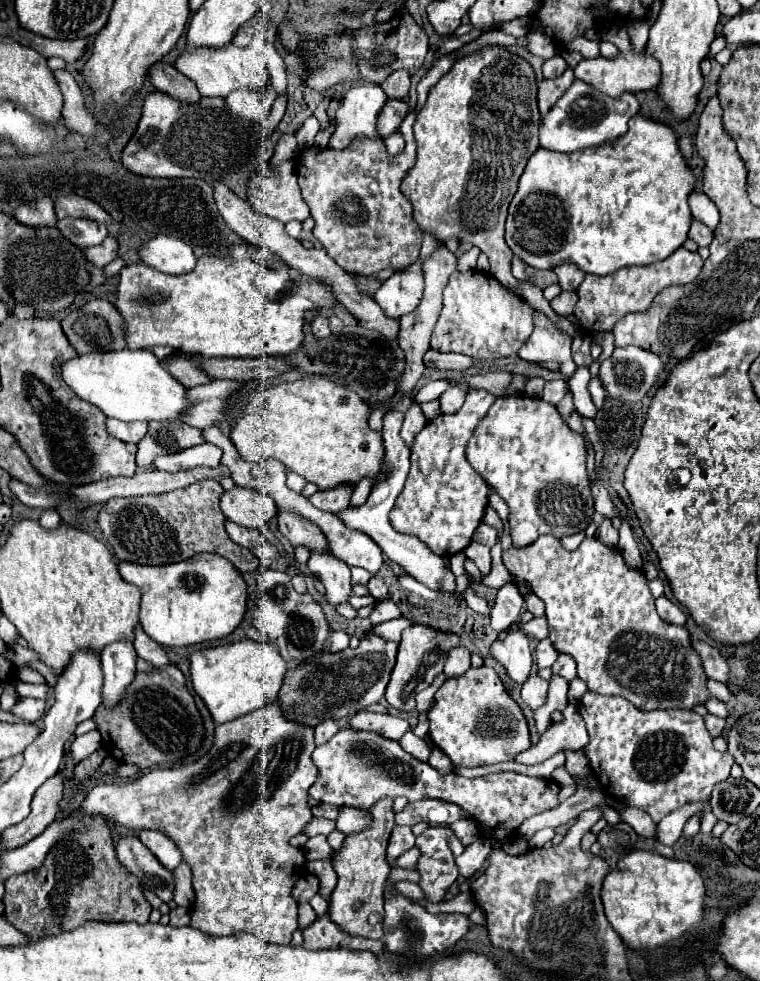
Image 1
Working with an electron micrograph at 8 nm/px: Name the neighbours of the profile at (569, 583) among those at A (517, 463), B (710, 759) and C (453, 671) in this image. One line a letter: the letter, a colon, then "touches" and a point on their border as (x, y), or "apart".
A: touches (536, 539)
B: touches (633, 703)
C: apart

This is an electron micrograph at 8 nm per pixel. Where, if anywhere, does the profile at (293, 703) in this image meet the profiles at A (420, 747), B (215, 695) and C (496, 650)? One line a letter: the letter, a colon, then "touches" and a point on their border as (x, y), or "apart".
A: apart
B: touches (281, 684)
C: apart

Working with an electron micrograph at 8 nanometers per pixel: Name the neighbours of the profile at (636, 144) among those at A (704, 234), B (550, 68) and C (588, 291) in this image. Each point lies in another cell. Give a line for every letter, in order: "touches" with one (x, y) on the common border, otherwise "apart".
A: touches (689, 228)
B: apart
C: touches (635, 265)

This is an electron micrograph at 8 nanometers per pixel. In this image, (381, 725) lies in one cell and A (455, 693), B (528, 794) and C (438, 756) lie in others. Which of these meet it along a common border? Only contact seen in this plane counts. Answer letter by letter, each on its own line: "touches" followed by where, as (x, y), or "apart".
A: apart
B: touches (372, 731)
C: apart

